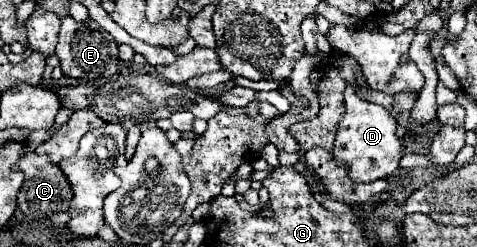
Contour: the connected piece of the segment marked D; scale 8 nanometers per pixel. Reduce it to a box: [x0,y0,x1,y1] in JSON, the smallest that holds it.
[333,87,401,183]

